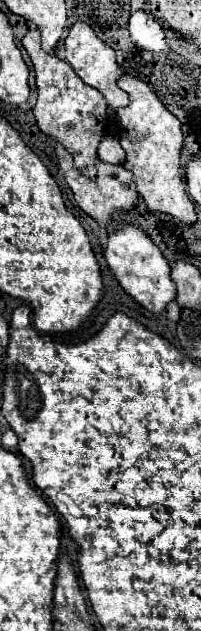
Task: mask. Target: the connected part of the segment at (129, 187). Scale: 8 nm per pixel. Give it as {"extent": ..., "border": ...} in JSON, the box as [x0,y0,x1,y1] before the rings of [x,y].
{"extent":[55,143,137,227],"border":[[[59,143],[55,145],[55,153],[57,153],[57,159],[59,159],[59,169],[63,171],[65,175],[65,181],[69,185],[69,189],[73,191],[75,195],[75,201],[77,205],[89,215],[93,217],[101,227],[107,225],[113,215],[117,211],[133,211],[135,205],[137,205],[137,189],[135,189],[135,183],[131,179],[131,173],[127,169],[123,169],[123,165],[107,165],[103,161],[97,161],[97,179],[91,181],[87,177],[83,177],[77,167],[73,165],[73,157],[71,153],[67,153],[67,149],[63,149]]]}

